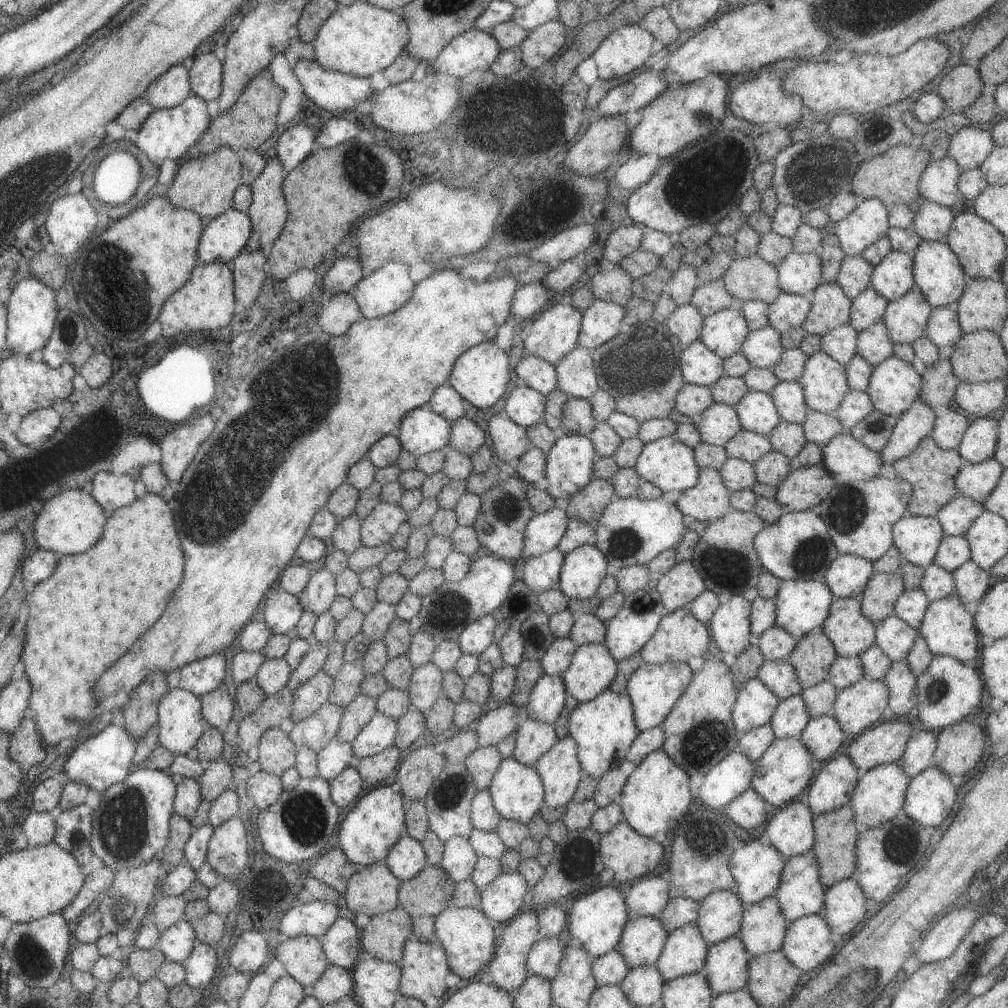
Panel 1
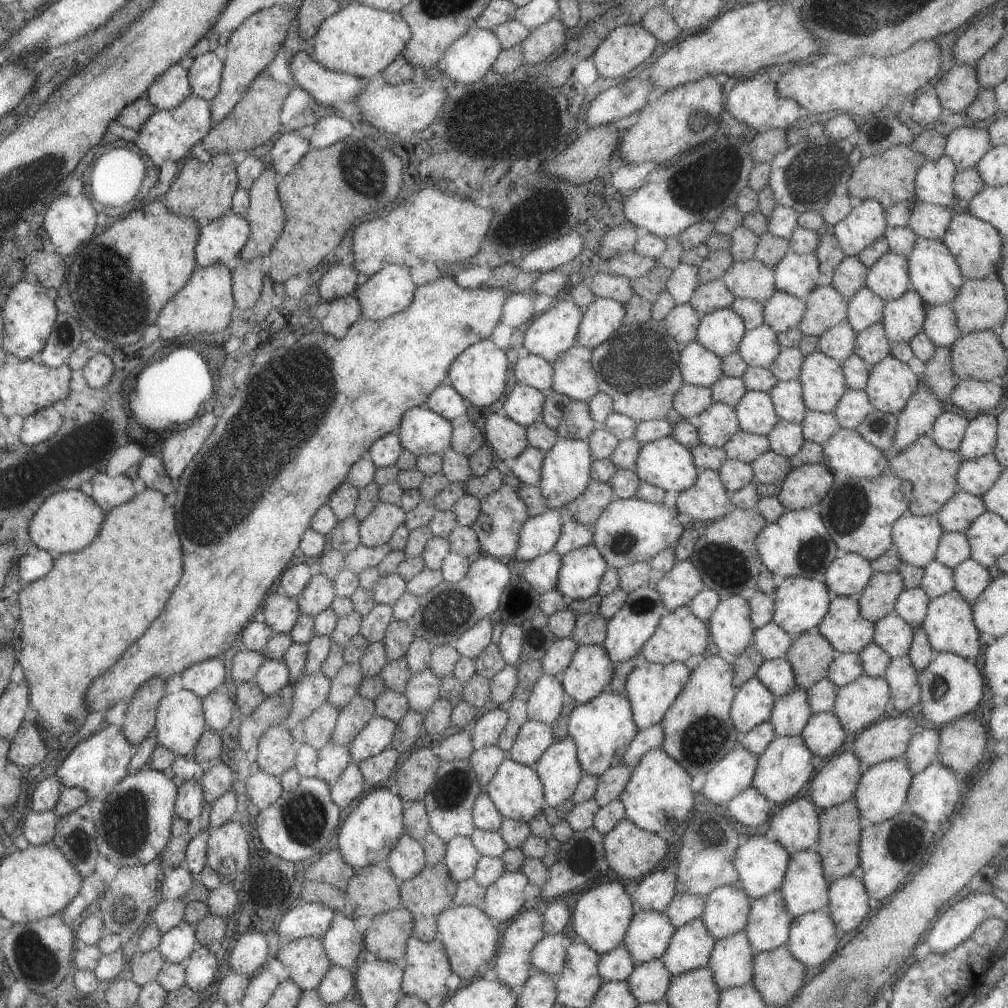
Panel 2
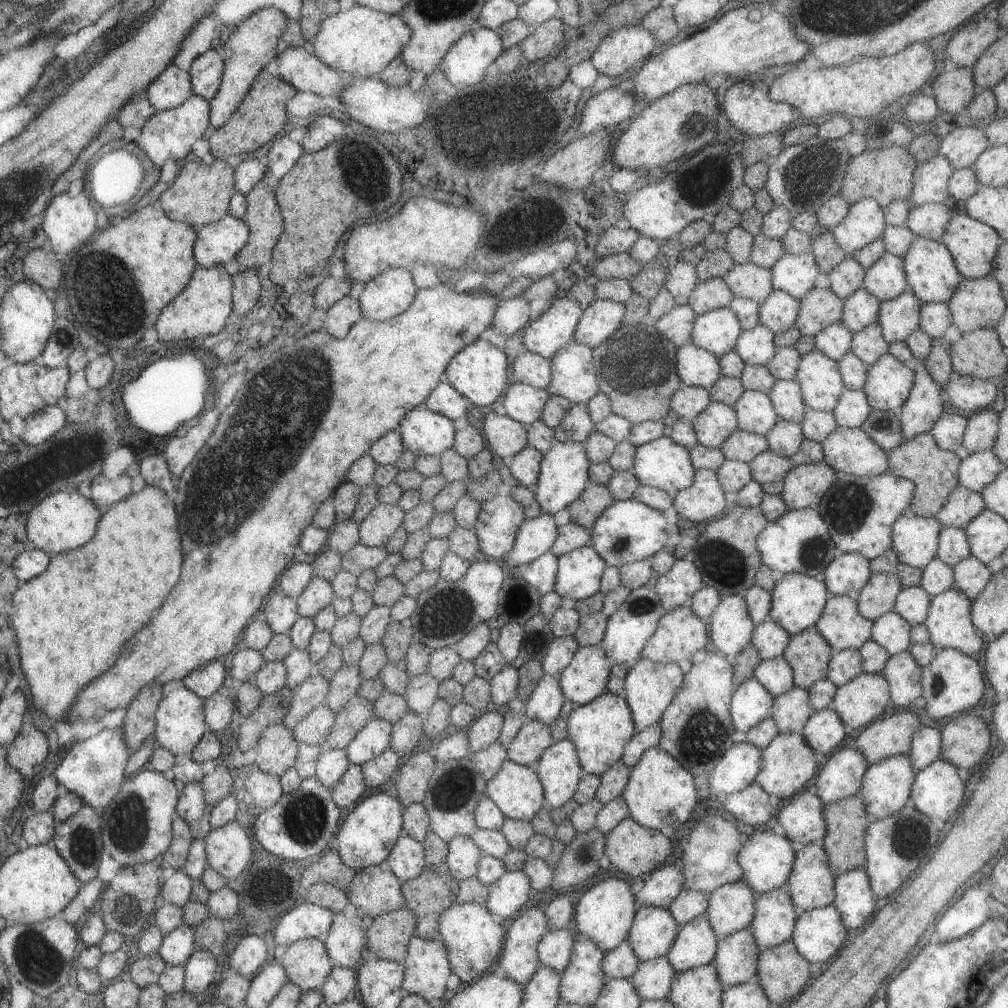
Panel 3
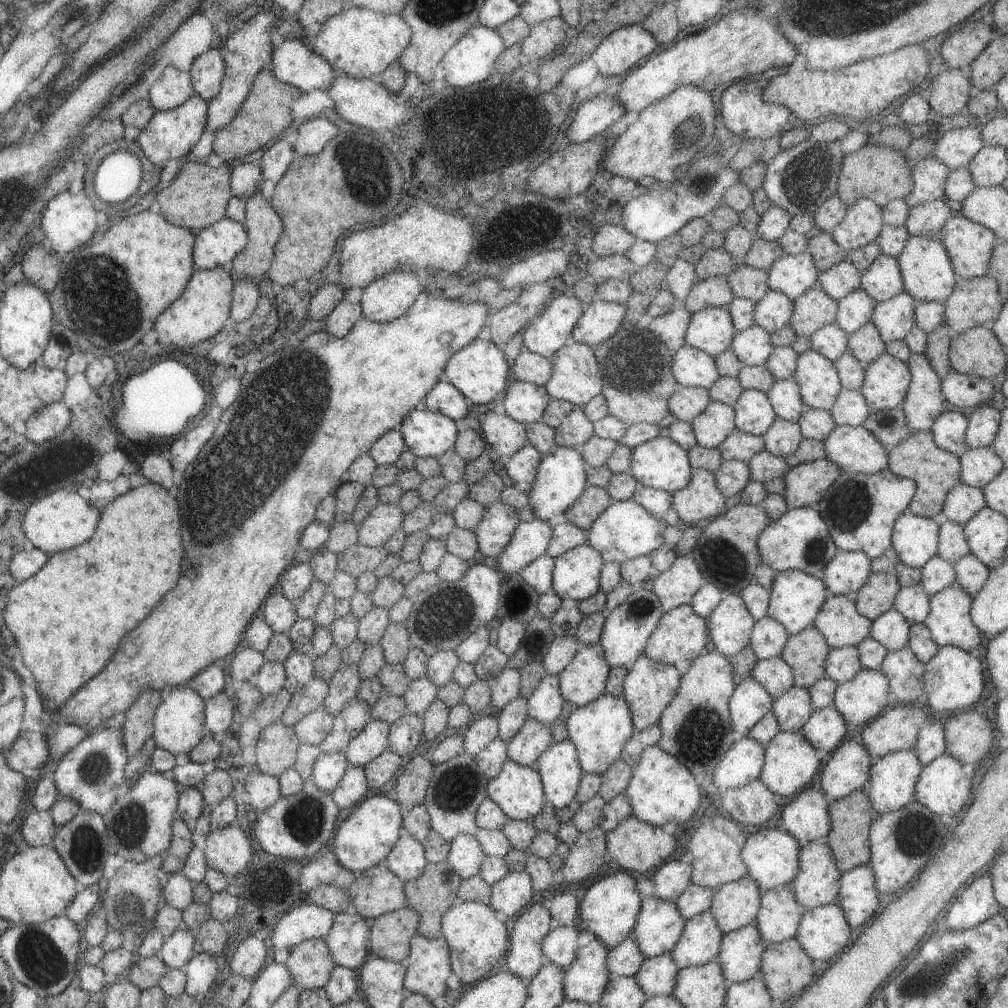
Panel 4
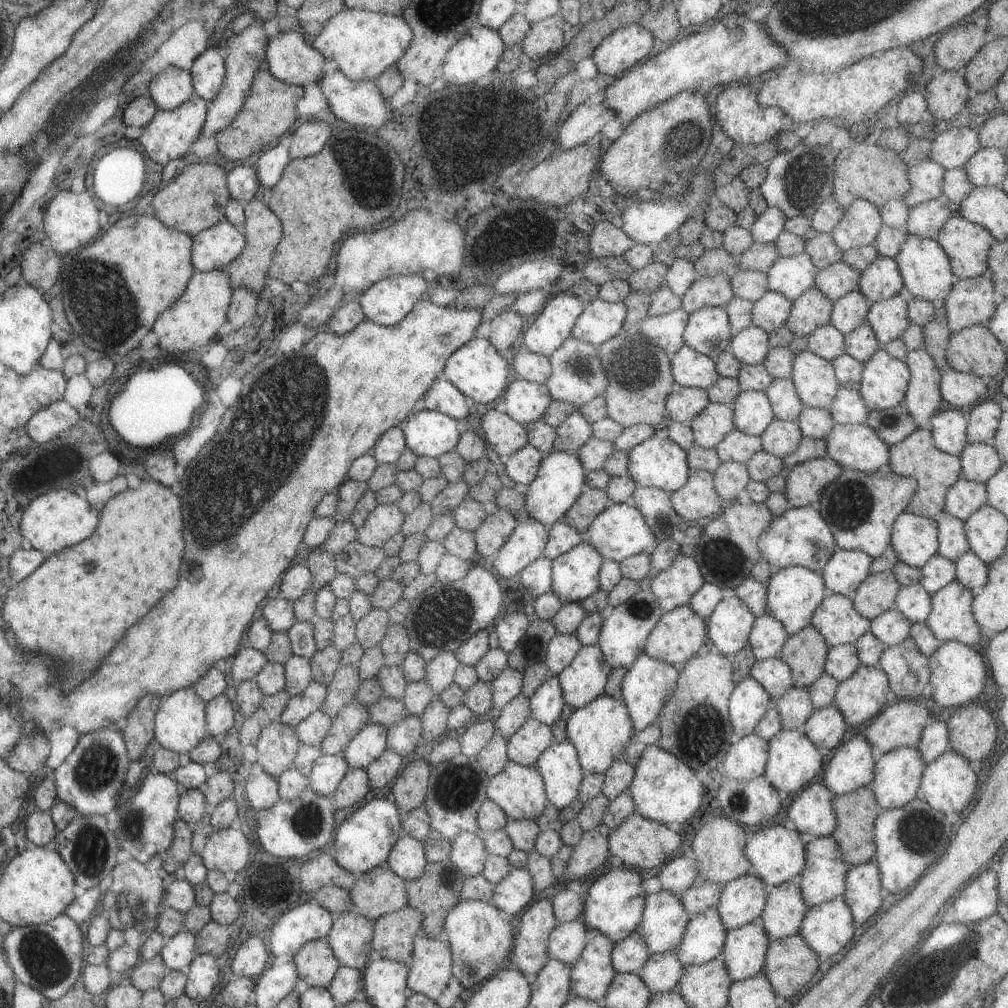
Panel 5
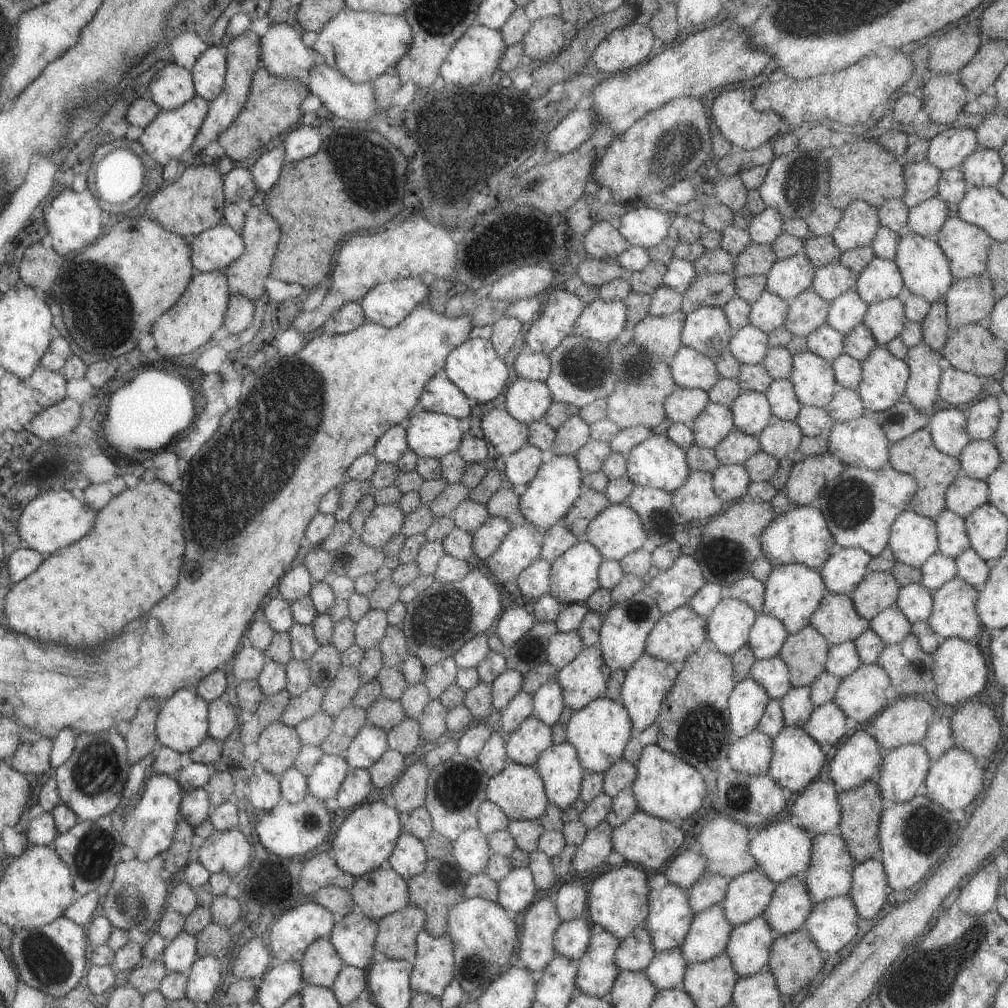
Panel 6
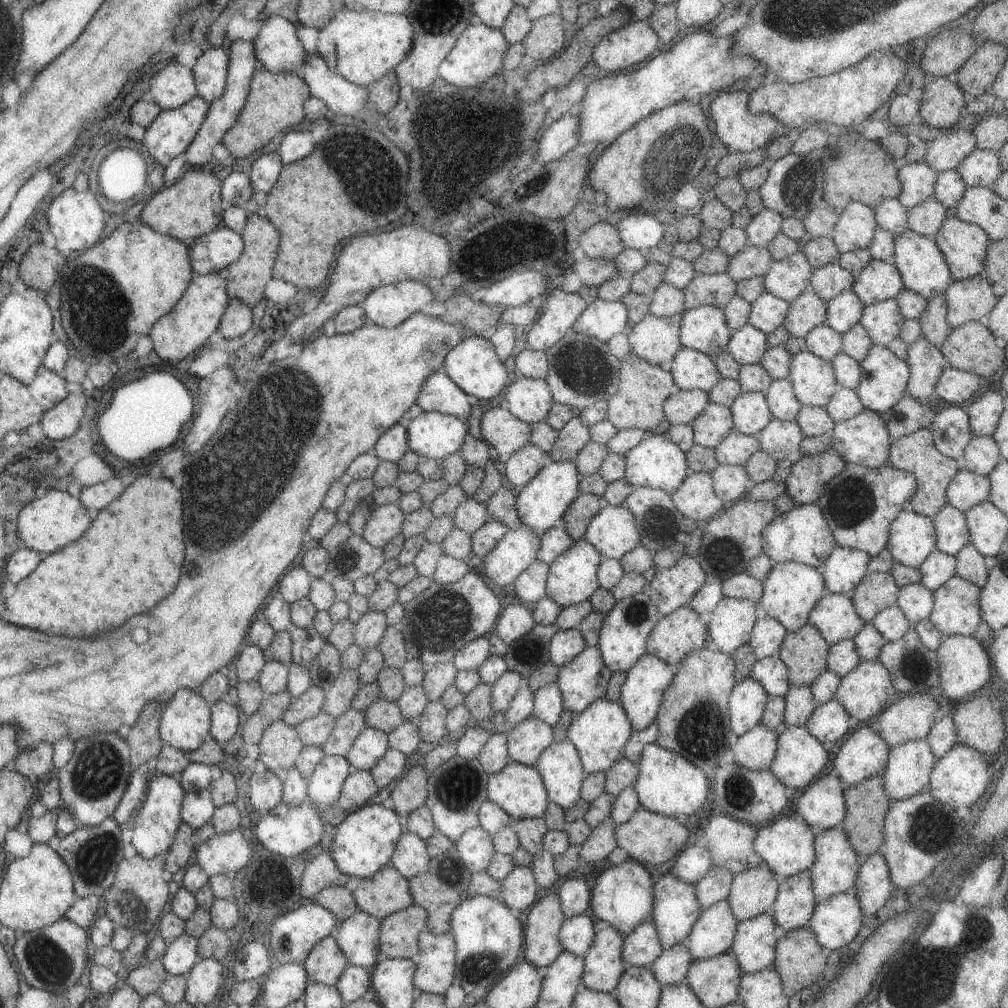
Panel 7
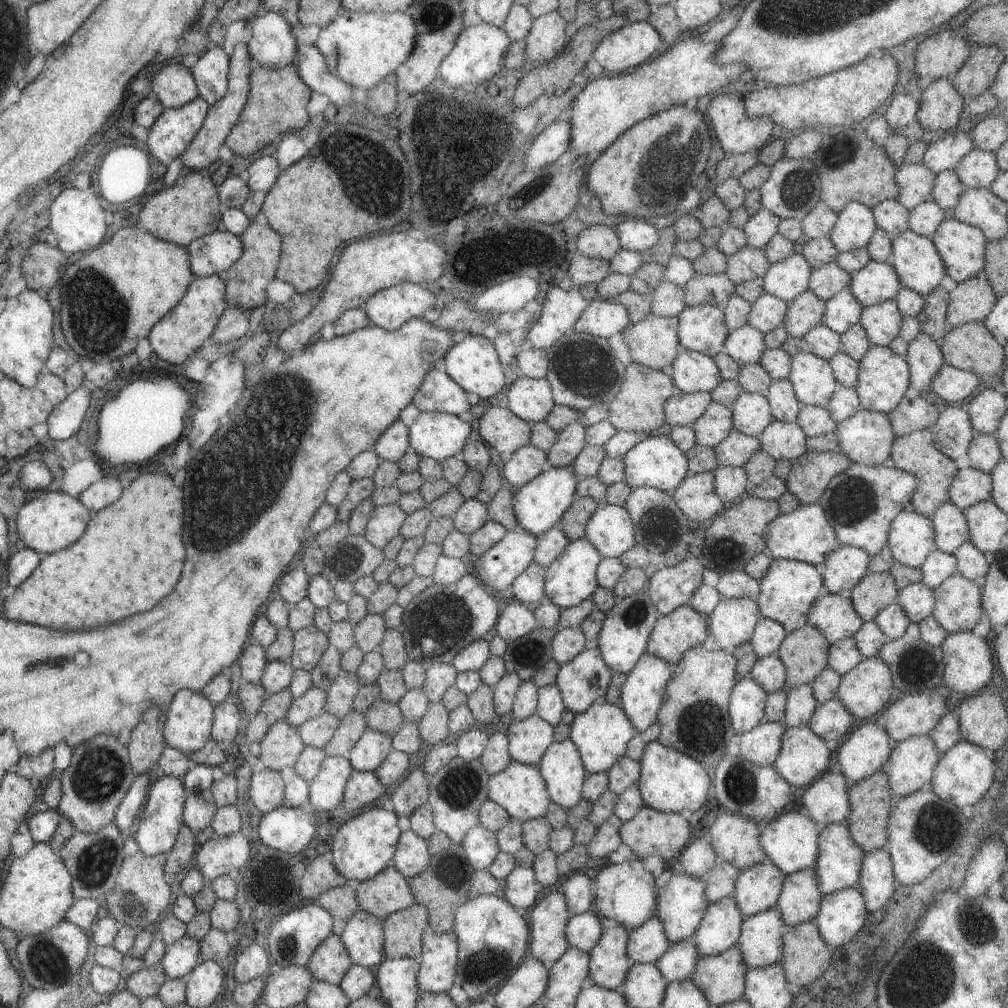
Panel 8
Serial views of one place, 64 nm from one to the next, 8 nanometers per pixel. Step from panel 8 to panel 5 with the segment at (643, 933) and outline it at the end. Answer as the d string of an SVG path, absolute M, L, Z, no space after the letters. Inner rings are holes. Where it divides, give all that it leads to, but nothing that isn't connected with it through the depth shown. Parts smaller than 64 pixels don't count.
M635 930L616 942L610 954L610 965L616 973L636 973L651 955Z

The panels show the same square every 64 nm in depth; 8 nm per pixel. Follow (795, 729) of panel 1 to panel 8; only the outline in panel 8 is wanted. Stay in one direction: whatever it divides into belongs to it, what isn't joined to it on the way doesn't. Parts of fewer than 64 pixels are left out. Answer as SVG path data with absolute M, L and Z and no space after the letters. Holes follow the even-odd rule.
M810 683L789 689L784 704L783 724L787 727L806 725L817 705Z

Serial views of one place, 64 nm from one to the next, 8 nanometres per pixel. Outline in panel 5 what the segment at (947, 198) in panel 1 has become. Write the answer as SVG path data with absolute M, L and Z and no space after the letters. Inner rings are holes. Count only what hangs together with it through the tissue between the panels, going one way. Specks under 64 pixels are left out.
M928 158L914 162L906 168L909 190L904 194L902 201L907 208L918 205L940 194L941 177L944 168Z

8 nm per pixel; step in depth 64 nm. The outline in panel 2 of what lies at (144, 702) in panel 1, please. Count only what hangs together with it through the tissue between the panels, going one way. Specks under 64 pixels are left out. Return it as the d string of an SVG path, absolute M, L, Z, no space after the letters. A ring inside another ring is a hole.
M157 676L145 681L126 702L122 733L127 742L137 746L154 730L154 716L159 699L166 693L165 682Z

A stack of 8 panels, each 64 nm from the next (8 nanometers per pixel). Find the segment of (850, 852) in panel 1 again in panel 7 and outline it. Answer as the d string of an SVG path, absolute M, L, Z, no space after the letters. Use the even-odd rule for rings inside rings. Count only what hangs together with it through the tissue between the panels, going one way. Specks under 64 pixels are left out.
M880 774L864 778L857 784L844 787L843 798L846 813L838 827L846 834L847 840L862 861L870 854L875 853L883 842L882 824L891 800L886 795Z

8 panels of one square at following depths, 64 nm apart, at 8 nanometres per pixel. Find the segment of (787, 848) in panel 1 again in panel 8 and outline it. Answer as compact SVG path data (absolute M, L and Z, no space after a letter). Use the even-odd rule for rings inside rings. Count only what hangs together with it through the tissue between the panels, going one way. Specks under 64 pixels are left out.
M825 770L805 790L801 804L819 827L844 820L849 812L849 782L840 772Z

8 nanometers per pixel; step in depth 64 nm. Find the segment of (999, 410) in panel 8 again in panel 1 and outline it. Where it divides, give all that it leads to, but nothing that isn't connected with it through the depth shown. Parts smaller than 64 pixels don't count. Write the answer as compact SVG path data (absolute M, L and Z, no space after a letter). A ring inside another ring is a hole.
M995 416L977 417L963 433L956 451L964 461L978 463L992 457L998 421Z

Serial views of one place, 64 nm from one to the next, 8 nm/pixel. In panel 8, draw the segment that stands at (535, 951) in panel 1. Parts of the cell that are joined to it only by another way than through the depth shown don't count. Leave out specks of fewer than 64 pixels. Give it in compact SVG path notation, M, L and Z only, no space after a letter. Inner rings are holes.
M592 910L571 915L564 928L568 946L588 953L597 944L606 924Z

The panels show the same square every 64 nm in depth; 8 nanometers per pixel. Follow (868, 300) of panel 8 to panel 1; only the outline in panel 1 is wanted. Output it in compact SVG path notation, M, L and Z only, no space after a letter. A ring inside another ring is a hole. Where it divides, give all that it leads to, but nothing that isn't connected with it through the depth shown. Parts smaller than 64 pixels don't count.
M891 250L872 267L868 286L888 302L903 296L913 286L910 254Z

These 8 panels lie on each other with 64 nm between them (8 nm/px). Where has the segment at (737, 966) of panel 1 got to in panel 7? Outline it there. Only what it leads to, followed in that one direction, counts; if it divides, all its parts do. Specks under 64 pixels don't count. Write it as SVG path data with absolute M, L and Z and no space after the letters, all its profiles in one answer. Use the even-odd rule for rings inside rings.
M765 912L738 922L729 948L743 973L754 973L771 966L775 943L786 930L777 926L774 918Z

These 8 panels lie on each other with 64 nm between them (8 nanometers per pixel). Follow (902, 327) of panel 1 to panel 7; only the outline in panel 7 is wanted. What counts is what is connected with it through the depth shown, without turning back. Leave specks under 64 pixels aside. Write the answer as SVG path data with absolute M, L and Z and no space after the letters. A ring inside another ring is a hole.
M891 297L890 299L864 306L858 323L865 329L873 345L886 347L890 340L898 336L903 319L902 314L899 314L894 297Z

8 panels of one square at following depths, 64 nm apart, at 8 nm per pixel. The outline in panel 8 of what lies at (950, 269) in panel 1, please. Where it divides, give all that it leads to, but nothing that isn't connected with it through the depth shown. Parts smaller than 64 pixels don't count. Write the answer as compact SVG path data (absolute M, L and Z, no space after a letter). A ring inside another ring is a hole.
M909 229L890 239L890 253L886 263L892 266L901 287L925 296L944 275L941 258L930 237L915 234Z

